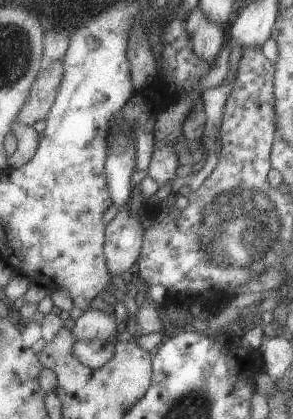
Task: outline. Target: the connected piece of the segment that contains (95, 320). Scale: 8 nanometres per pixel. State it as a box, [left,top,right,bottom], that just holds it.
[71,307,120,341]

